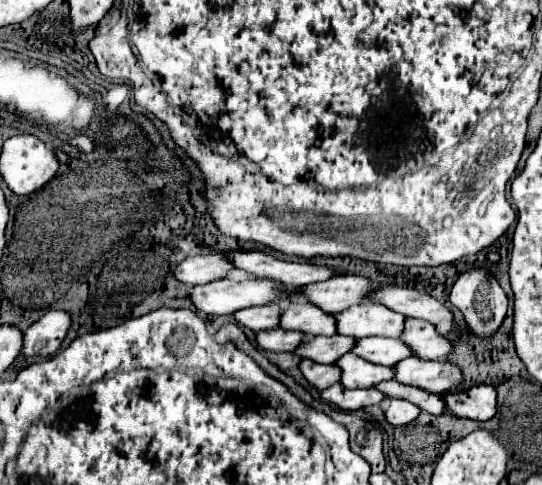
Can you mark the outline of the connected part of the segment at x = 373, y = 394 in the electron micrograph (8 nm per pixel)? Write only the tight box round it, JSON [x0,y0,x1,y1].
[323,384,387,412]

